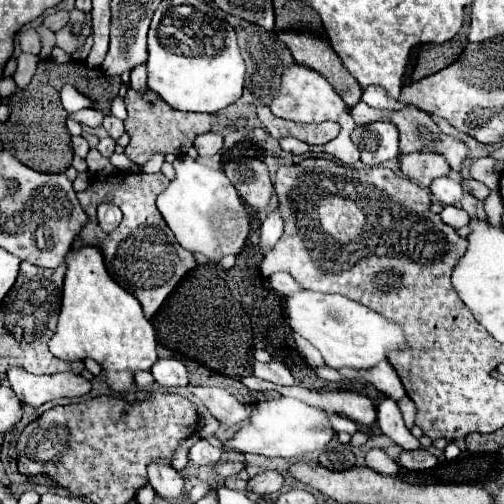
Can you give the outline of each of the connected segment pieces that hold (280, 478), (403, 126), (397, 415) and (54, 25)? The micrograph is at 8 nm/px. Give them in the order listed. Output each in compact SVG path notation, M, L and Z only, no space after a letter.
M264 471L248 479L248 491L256 495L268 495L268 493L280 491L282 485L284 485L284 475L280 471Z
M412 105L394 111L392 121L400 131L402 153L438 153L454 171L462 171L464 163L470 159L470 149L466 143L442 133L428 113Z
M382 399L376 407L376 415L380 431L388 435L394 443L398 443L402 449L420 449L420 441L404 427L404 419L396 401Z
M56 11L44 19L44 25L50 31L60 31L68 23L68 11Z

